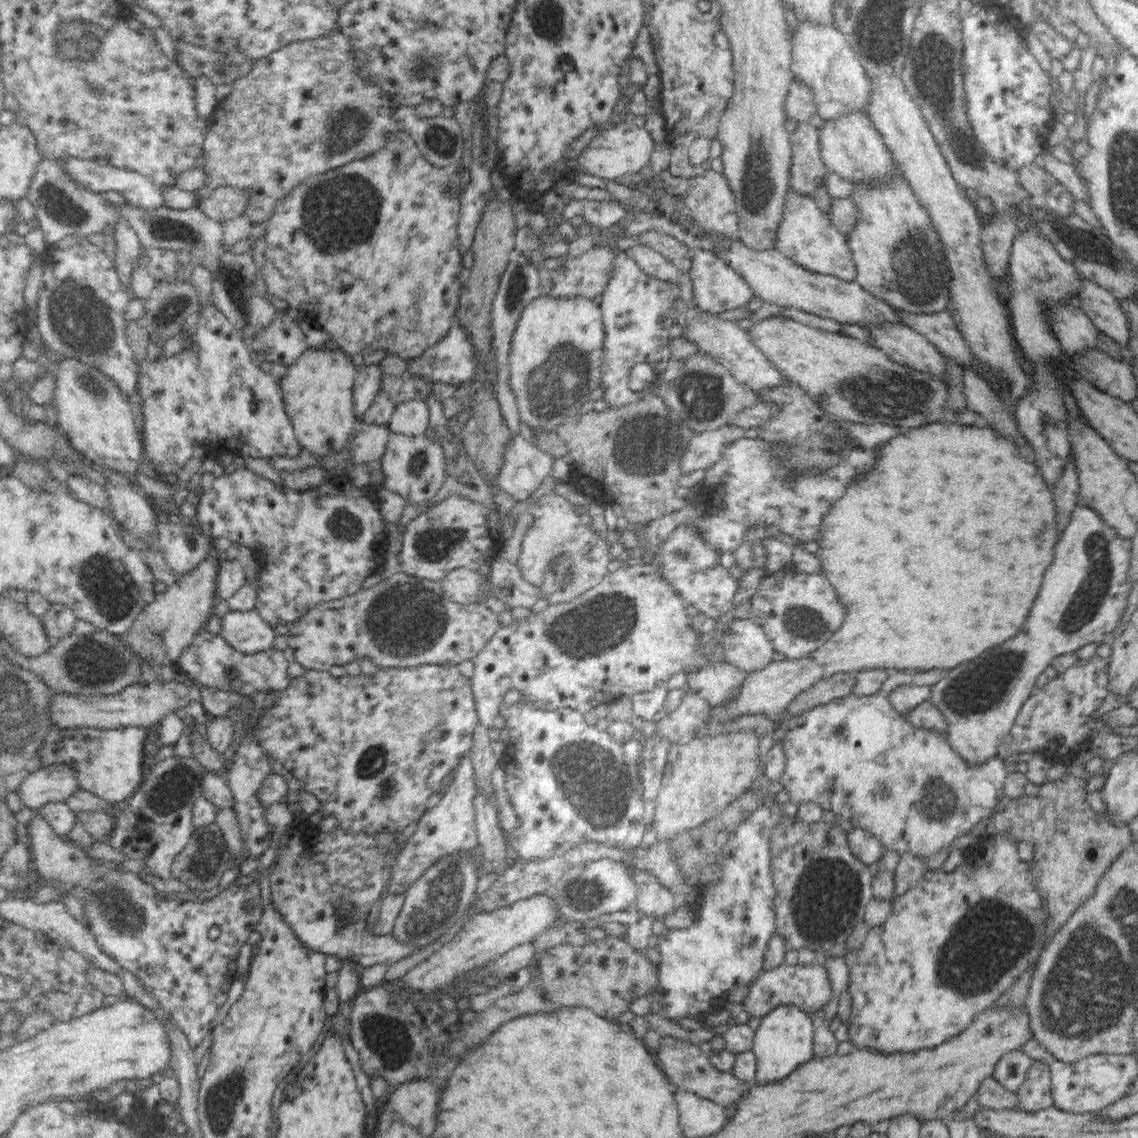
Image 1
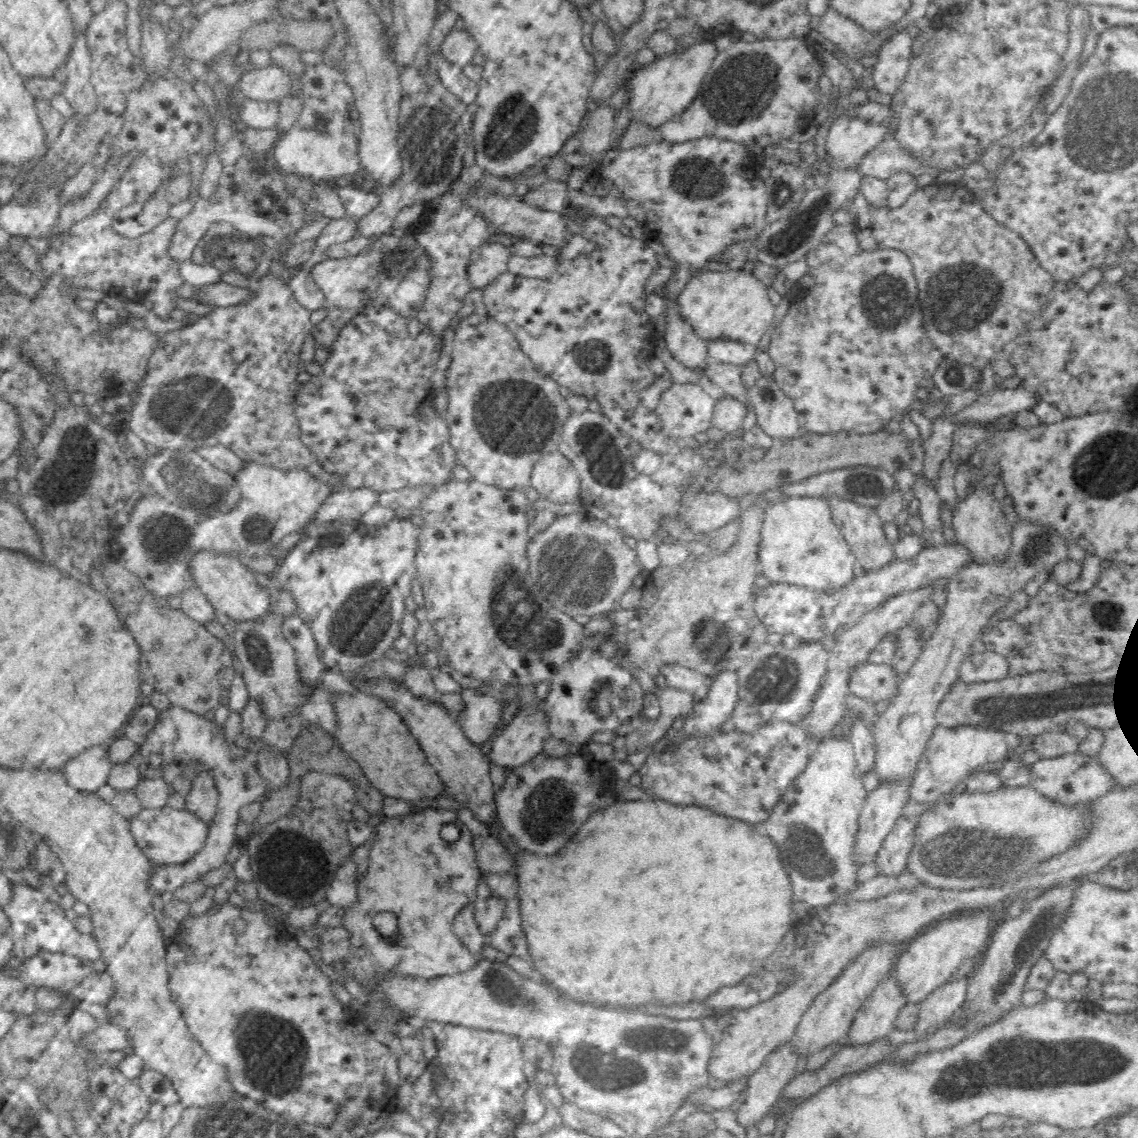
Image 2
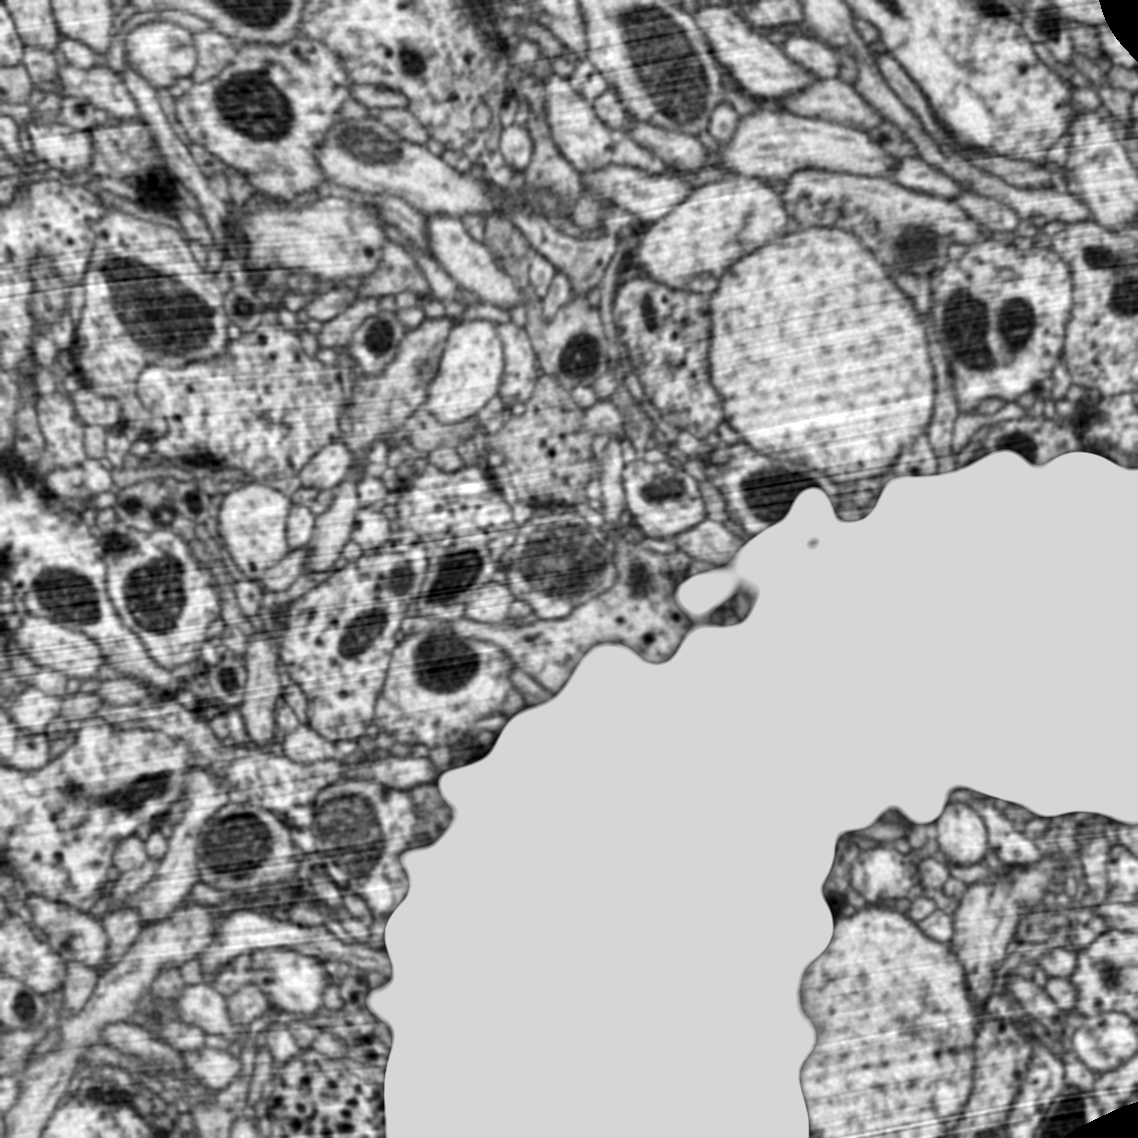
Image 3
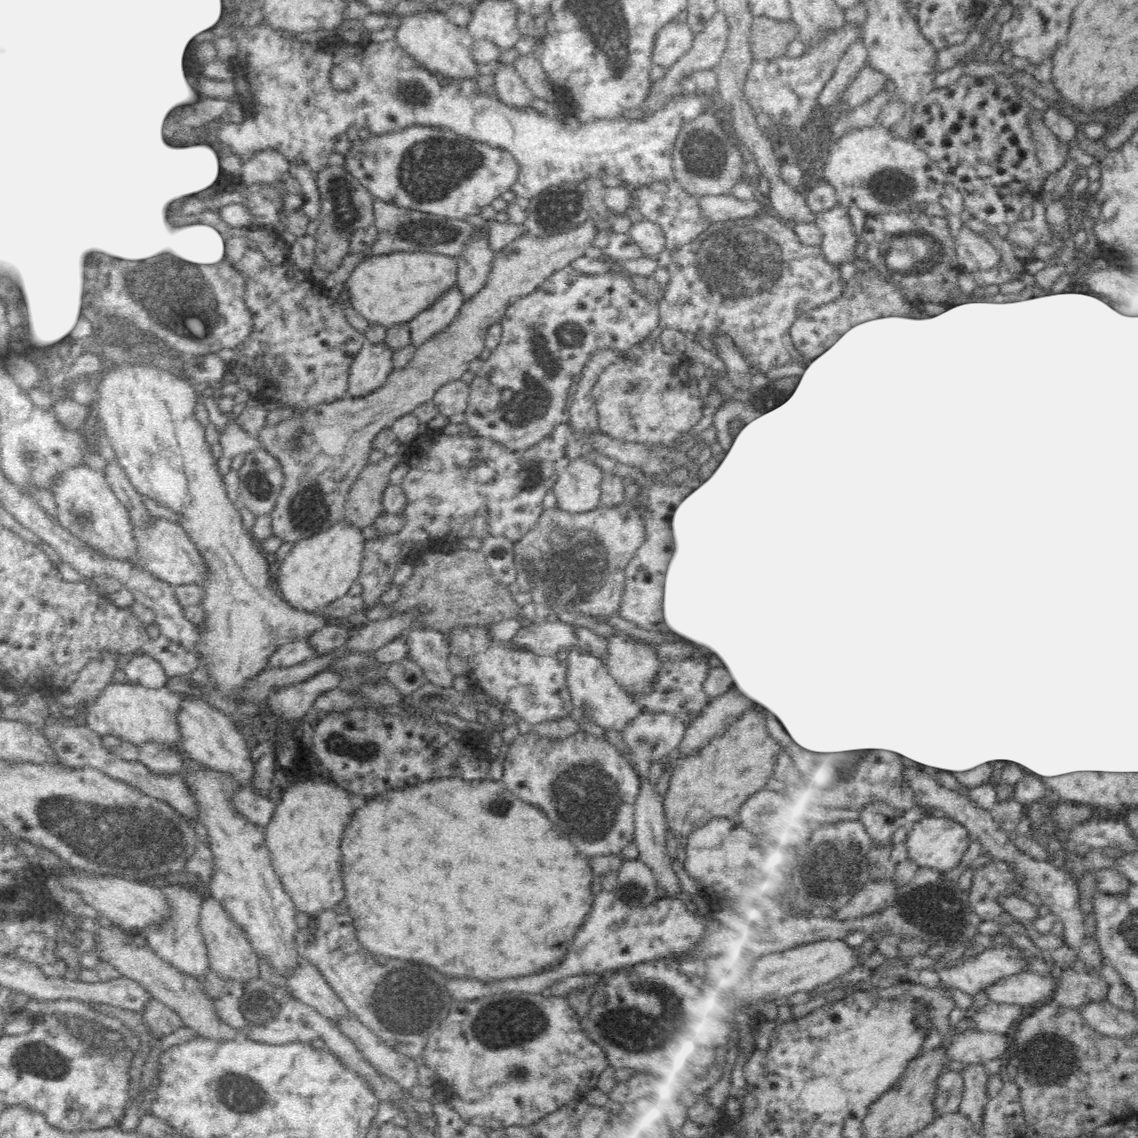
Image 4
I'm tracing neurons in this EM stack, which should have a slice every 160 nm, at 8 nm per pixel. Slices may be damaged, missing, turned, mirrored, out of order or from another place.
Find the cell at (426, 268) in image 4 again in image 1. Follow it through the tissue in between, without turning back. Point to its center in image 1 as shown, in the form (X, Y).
(319, 394)

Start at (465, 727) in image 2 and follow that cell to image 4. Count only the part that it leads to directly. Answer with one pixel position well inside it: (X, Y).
(632, 666)

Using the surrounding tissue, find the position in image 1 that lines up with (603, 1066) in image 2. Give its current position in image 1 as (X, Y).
(1082, 608)

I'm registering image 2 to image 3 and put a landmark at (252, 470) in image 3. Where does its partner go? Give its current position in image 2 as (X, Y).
(793, 319)

